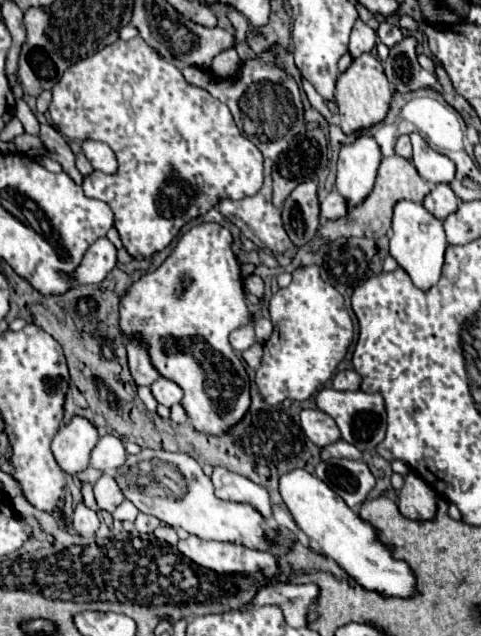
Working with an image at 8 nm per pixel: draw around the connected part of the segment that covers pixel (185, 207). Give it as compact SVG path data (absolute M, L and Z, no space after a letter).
M131 38L131 40L117 40L109 46L105 46L103 50L99 50L97 54L93 54L91 58L85 58L73 66L69 66L65 70L65 74L61 76L61 80L51 88L51 94L53 94L53 100L51 100L51 106L49 106L49 114L51 114L51 122L53 126L57 126L57 130L71 138L71 140L84 141L89 140L101 140L105 144L109 144L119 160L119 170L115 174L104 174L101 171L93 171L90 175L83 178L82 188L83 192L89 196L89 198L97 198L97 200L103 200L111 206L113 214L115 214L115 228L119 230L119 236L123 240L123 246L129 250L129 254L133 258L149 258L153 256L155 252L163 250L165 246L169 246L169 242L177 236L177 226L179 230L191 222L193 218L199 216L199 206L201 202L213 192L213 206L223 200L223 198L229 198L229 200L241 200L241 198L247 198L247 196L253 196L257 194L257 190L261 188L261 182L263 182L263 158L261 158L261 152L257 150L257 146L253 142L249 142L249 138L245 138L245 134L241 134L241 130L235 126L231 114L229 114L229 108L219 102L217 98L213 98L207 90L199 88L199 86L193 86L189 84L181 70L171 64L171 62L165 62L165 58L161 58L151 46L145 46L145 40L143 38Z

